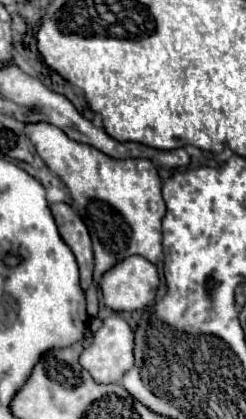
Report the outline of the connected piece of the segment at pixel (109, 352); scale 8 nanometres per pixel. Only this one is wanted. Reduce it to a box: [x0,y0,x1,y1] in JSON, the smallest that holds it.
[79,315,135,383]

